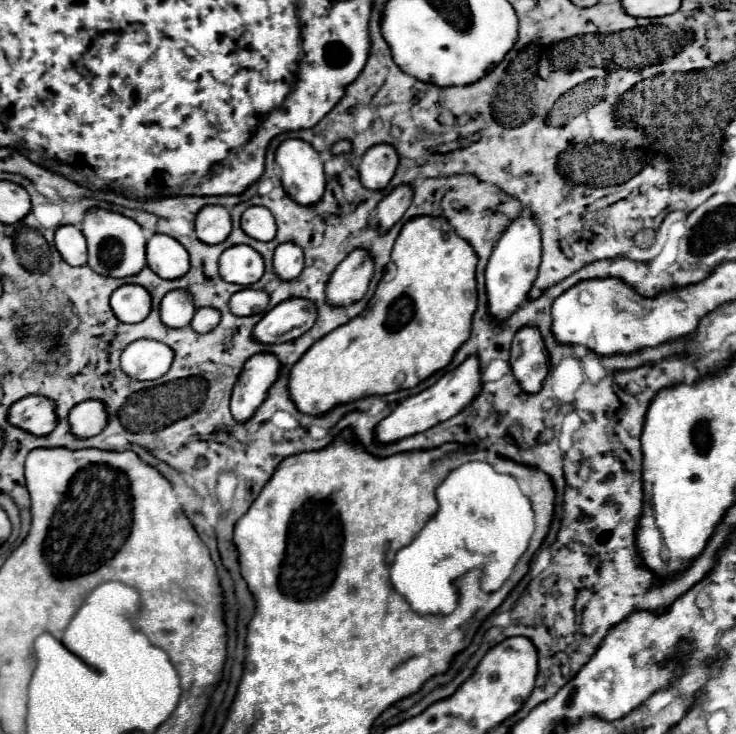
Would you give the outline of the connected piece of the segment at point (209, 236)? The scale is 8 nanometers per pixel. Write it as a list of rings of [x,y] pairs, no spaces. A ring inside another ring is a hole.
[[[205,205],[197,213],[195,233],[197,233],[197,239],[209,245],[215,245],[227,239],[227,235],[231,233],[229,209],[223,205]]]

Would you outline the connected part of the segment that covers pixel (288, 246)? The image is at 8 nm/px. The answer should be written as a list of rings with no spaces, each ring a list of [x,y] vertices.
[[[285,241],[275,249],[275,259],[273,259],[273,267],[279,279],[289,281],[301,275],[303,267],[305,267],[305,255],[303,249],[293,243],[293,241]]]

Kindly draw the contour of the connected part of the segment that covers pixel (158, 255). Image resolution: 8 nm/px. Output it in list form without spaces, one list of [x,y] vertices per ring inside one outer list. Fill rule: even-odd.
[[[155,233],[147,243],[147,265],[163,279],[179,279],[189,271],[189,253],[177,239]]]

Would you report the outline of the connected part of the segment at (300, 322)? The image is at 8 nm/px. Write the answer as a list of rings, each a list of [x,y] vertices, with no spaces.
[[[287,299],[273,307],[269,313],[265,313],[263,319],[255,325],[255,339],[271,345],[293,341],[313,327],[317,315],[317,307],[311,299]]]

